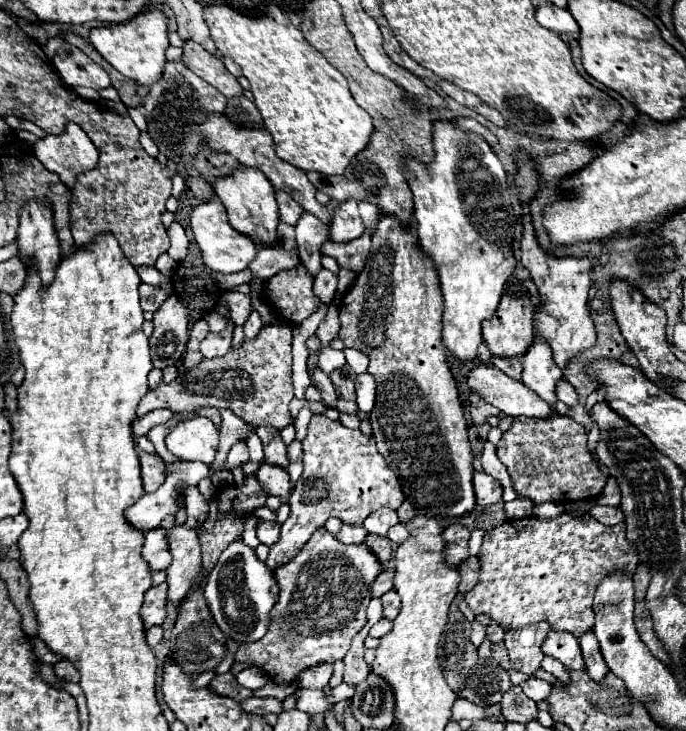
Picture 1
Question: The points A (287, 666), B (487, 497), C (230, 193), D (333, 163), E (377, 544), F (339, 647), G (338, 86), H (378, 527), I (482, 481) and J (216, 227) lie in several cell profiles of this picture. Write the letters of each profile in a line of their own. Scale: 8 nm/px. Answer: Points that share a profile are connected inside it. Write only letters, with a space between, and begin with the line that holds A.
A F
B I
C
D G
E
H
J

